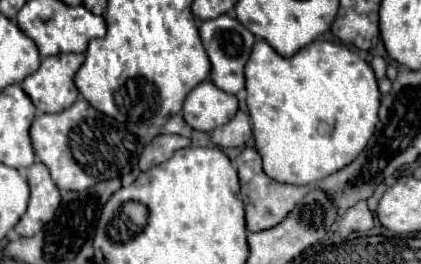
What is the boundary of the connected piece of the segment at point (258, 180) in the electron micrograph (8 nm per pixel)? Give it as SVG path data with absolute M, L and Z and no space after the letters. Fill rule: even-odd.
M245 148L237 158L239 180L241 180L241 196L245 204L245 222L249 232L261 232L267 228L277 226L309 192L309 186L293 186L293 184L279 184L273 182L261 168L261 156L255 148Z

